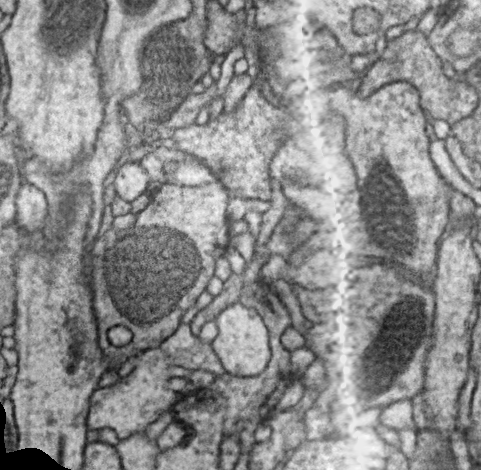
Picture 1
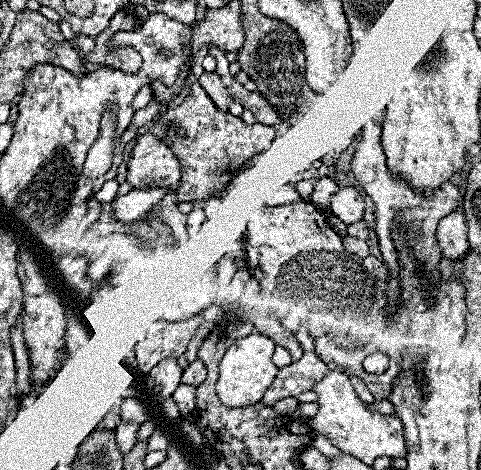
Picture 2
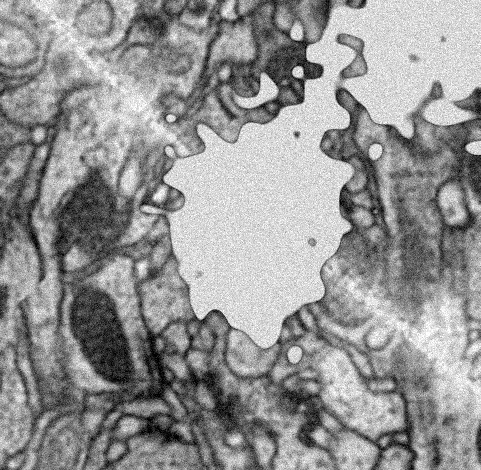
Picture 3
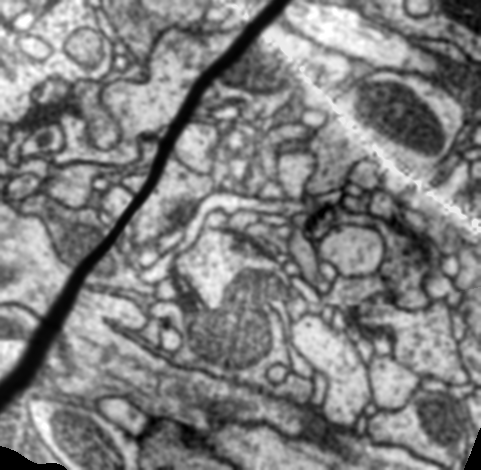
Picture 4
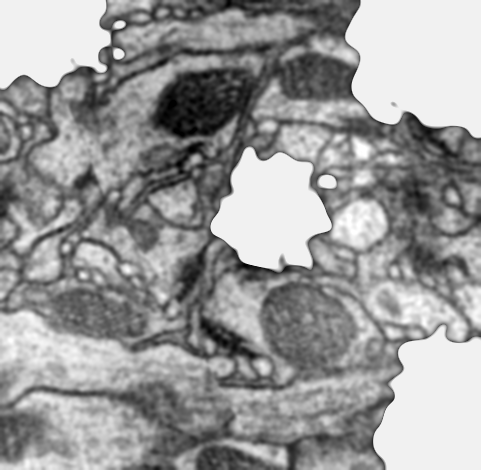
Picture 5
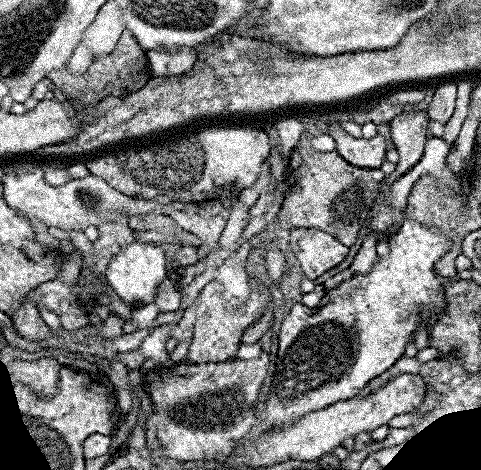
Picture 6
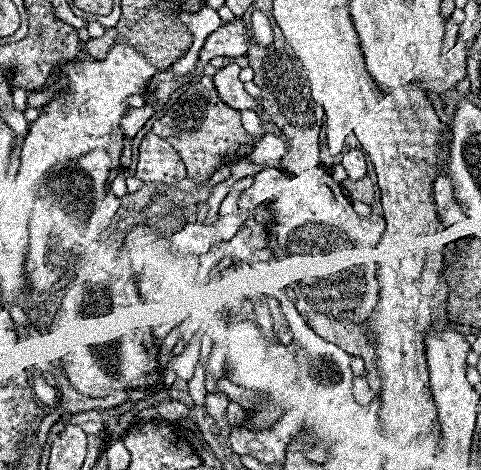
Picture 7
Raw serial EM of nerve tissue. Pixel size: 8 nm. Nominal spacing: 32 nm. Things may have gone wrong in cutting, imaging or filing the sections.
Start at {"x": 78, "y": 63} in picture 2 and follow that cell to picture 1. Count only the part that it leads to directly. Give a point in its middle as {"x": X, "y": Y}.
{"x": 409, "y": 59}

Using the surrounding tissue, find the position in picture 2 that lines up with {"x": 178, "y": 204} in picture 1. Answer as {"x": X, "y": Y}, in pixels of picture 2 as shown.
{"x": 297, "y": 225}

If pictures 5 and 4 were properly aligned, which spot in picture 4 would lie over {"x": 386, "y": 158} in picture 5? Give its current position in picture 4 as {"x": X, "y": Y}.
{"x": 410, "y": 199}

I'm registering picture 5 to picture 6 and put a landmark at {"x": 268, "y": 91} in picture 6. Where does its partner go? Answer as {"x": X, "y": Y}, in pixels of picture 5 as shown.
{"x": 165, "y": 377}

